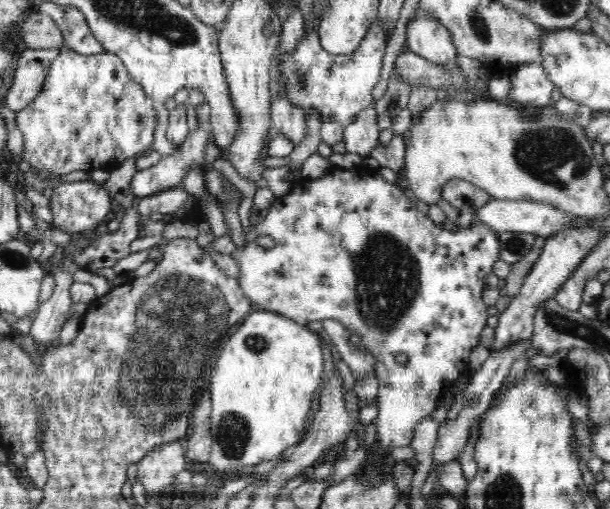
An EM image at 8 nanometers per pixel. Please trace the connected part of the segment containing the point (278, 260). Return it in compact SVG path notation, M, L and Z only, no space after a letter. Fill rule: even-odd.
M336 170L334 174L325 174L317 179L306 179L306 184L300 186L300 190L293 188L289 191L290 196L284 200L286 208L269 208L265 218L257 225L251 227L245 233L245 243L241 247L236 247L231 256L236 261L239 268L237 281L243 293L260 309L269 310L282 314L300 325L308 325L314 321L338 320L350 334L356 334L362 341L362 346L372 354L376 360L374 376L379 382L378 409L379 413L374 419L377 427L376 444L384 458L378 458L376 462L366 466L363 482L369 486L378 486L387 476L387 471L393 465L390 456L390 448L396 446L410 446L414 434L415 426L426 415L434 413L438 407L438 402L448 390L453 386L457 378L469 372L469 358L471 352L479 345L482 330L488 326L487 307L482 301L482 292L486 289L486 277L493 271L494 263L500 256L500 241L496 231L482 222L473 222L467 228L452 227L449 224L440 224L432 221L428 217L426 210L416 203L415 200L404 194L404 191L395 183L390 183L382 178L380 174L374 174L372 180L368 180L368 174L358 174L352 170ZM268 235L274 239L274 246L264 247L257 243L257 238ZM400 354L408 355L406 364L396 362L396 357Z

